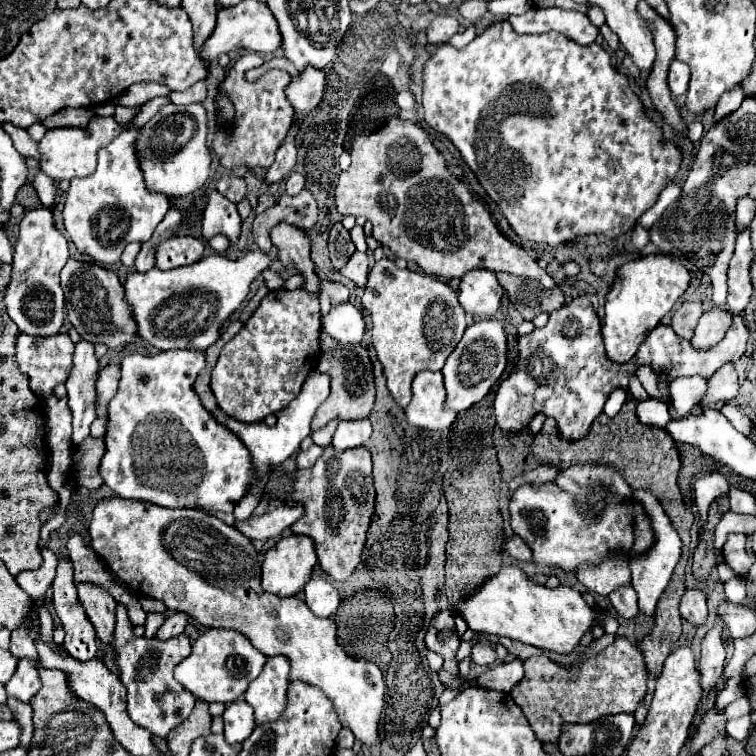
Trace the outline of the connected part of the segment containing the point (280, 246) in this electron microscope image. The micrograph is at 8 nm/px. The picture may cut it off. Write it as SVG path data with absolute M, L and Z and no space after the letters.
M277 223L271 229L271 241L277 247L277 259L285 267L297 267L305 277L305 289L319 293L319 281L317 273L313 269L313 263L309 259L311 253L311 239L305 231L299 231L297 227L291 227L289 223Z

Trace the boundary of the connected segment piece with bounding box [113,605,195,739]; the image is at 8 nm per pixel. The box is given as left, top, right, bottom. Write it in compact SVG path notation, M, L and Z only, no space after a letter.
M117 605L117 631L113 651L117 657L117 665L121 669L121 683L127 689L127 703L129 703L129 717L149 729L157 737L167 737L171 729L175 729L193 709L195 697L187 691L175 677L173 669L191 653L191 643L187 635L179 635L167 641L135 637L133 625L127 617L127 609Z

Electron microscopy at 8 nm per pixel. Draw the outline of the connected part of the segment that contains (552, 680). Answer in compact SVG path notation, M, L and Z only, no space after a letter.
M617 637L615 643L585 661L579 669L563 669L545 655L525 659L523 665L525 675L511 689L511 697L525 713L541 743L557 743L565 723L591 723L605 715L635 713L647 695L643 655L625 637Z

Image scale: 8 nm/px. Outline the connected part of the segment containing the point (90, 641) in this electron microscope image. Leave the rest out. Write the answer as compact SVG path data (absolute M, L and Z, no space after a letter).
M61 559L57 565L57 575L53 581L53 607L63 623L63 647L69 651L69 655L79 661L93 659L97 653L95 629L77 601L77 589L73 585L73 567L69 559Z

